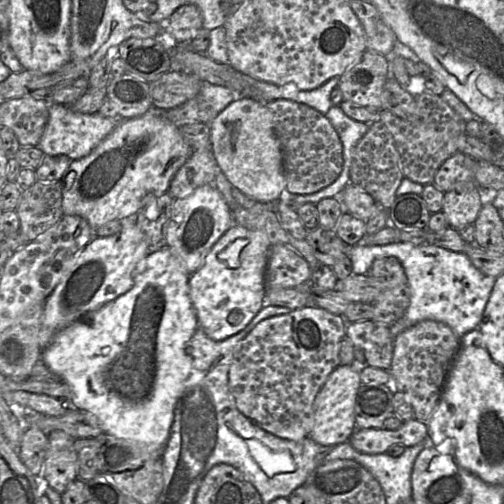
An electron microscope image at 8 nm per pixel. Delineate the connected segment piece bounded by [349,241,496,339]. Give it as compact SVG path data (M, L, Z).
M402 241L385 245L359 242L349 249L353 274L366 274L374 260L389 256L397 258L402 264L410 290L408 309L400 320L389 327L393 339L423 320L446 324L460 339L478 328L496 278L480 272L464 252L454 252L432 244L416 245Z

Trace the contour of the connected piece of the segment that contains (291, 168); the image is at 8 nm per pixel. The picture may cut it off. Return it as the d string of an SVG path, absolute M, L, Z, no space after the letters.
M289 99L264 104L274 115L274 130L281 143L286 195L312 194L332 184L343 167L343 147L328 118L304 103Z

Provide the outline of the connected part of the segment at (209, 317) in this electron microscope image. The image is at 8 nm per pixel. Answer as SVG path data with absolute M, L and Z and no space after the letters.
M233 224L213 246L201 267L190 276L190 298L199 326L212 340L225 340L239 333L266 304L266 270L271 246L263 232Z

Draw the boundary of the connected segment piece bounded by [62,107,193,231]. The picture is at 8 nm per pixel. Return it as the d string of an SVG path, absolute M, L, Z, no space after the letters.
M152 107L139 117L121 120L89 155L71 161L62 178L64 215L80 216L96 231L111 220L134 216L150 199L168 192L172 178L188 160L193 149L184 140L180 128L164 117L164 111Z

